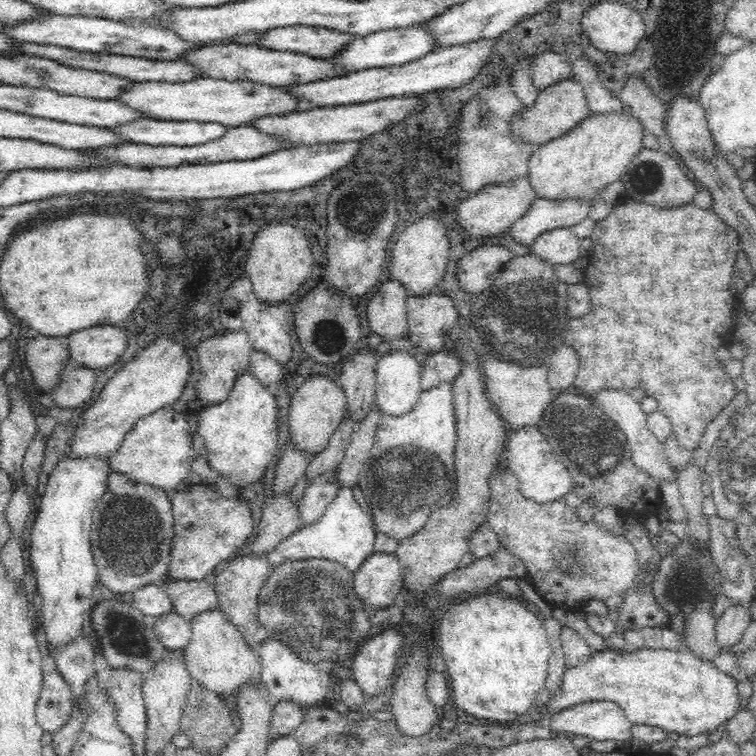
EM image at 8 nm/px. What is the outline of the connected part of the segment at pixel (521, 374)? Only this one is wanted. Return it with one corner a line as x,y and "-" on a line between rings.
488,356
486,361
482,361
483,378
485,392
494,408
494,412
505,423
508,431
518,431
529,428
537,428
538,422
542,420
544,416
545,408
553,401
552,387
547,381
547,372
549,367
547,363
540,365
539,367
522,367
520,365
504,362
498,360
496,357

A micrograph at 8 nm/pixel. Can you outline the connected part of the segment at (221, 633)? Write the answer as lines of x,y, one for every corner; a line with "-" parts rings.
222,609
198,615
191,622
191,630
192,638
182,654
183,664
194,681
222,698
238,698
242,690
258,690
263,686
256,652
243,641
242,634
227,623

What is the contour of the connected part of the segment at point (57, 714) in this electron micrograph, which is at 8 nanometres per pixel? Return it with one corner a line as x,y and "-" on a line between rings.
41,658
42,689
36,702
35,715
43,732
53,733
63,727
74,712
74,701
64,678
55,669
54,662

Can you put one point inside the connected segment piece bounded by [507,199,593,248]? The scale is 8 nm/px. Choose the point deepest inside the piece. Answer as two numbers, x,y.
543,216

